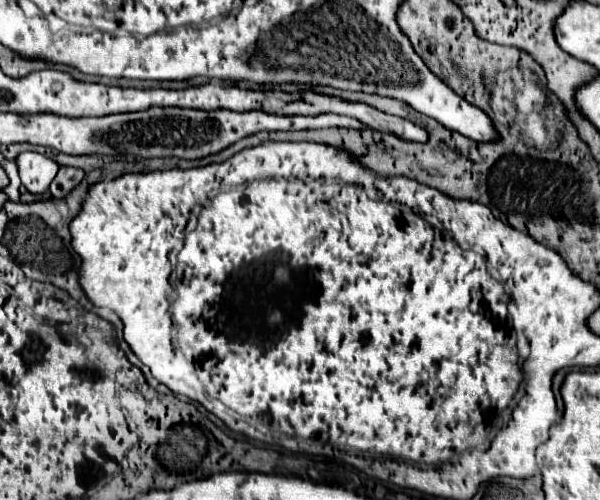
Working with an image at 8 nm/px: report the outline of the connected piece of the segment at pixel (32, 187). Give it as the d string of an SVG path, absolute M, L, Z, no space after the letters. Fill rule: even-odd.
M32 151L20 153L18 159L16 159L16 165L20 169L22 185L34 195L46 193L48 185L52 183L52 179L58 173L58 163L54 163L46 155L32 153Z

